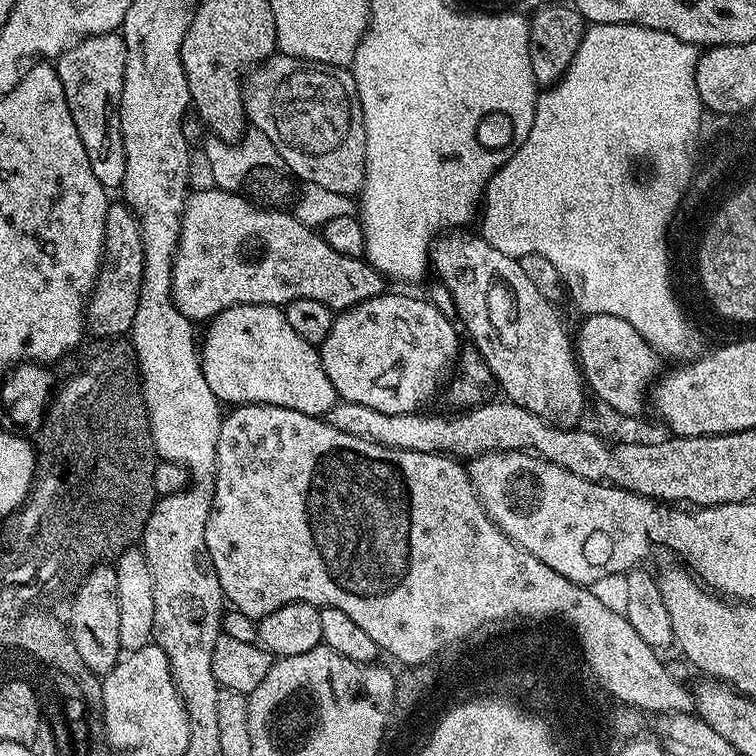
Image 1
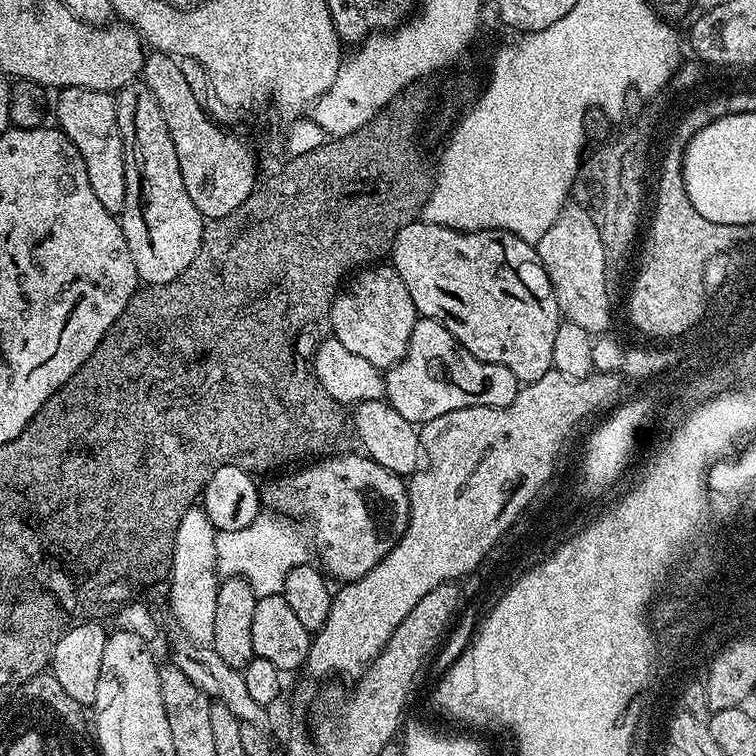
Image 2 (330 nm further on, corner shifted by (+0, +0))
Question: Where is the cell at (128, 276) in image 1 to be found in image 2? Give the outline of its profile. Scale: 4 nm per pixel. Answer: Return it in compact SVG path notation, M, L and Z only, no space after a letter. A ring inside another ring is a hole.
M137 78L115 93L115 97L126 166L126 202L118 216L120 228L130 246L137 277L148 286L165 284L178 278L194 262L206 221L198 206L190 202L190 194L186 194L174 138L170 138L162 106L158 106L150 86Z

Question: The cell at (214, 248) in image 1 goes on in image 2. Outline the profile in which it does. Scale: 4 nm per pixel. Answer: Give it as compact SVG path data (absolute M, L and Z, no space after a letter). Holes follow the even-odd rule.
M369 266L357 271L337 292L332 303L330 332L335 340L342 342L353 354L366 358L374 367L381 370L392 368L406 354L410 346L410 334L414 330L418 313L410 298L410 290L406 290L406 282L391 266Z

